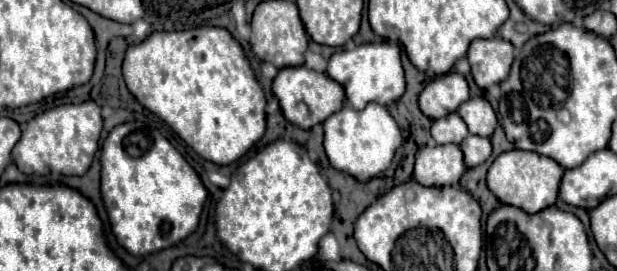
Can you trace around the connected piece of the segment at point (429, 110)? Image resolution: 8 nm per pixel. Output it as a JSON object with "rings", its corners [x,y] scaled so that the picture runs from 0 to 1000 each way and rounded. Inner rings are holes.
{"rings":[[[726,269],[697,299],[677,365],[681,410],[697,439],[736,417],[752,373],[759,373],[759,306],[742,269]]]}

